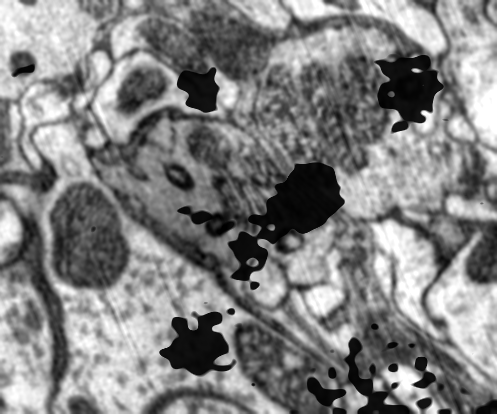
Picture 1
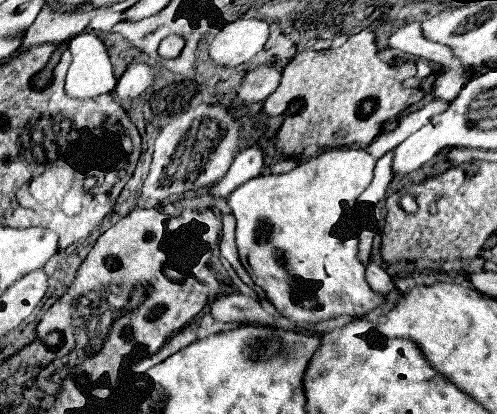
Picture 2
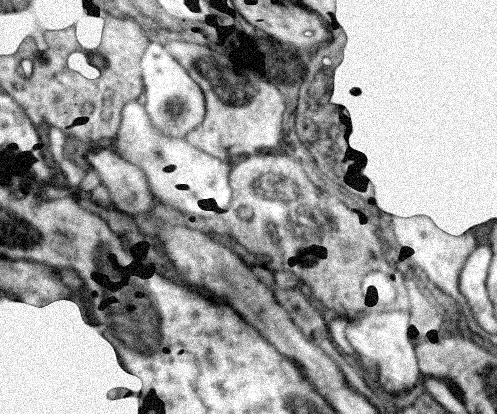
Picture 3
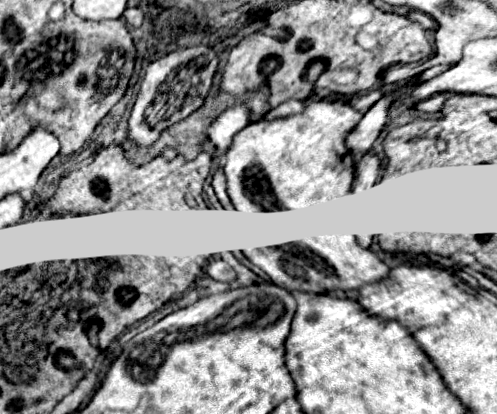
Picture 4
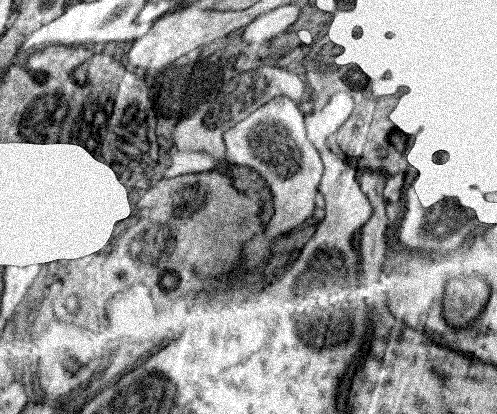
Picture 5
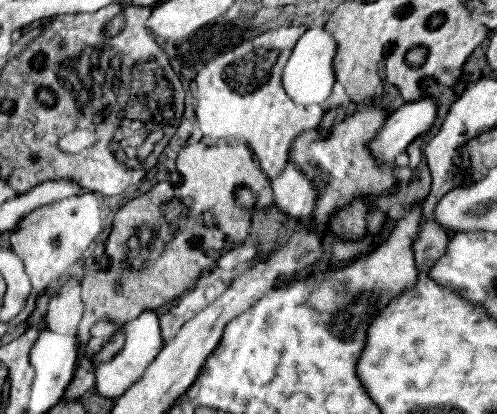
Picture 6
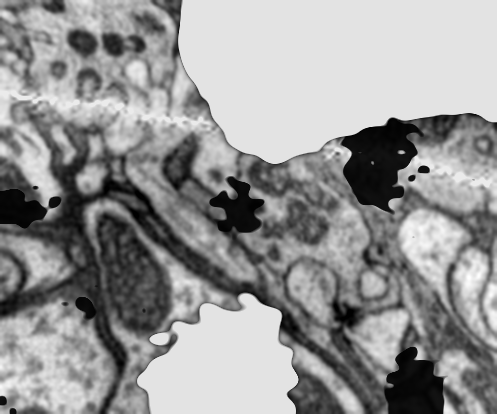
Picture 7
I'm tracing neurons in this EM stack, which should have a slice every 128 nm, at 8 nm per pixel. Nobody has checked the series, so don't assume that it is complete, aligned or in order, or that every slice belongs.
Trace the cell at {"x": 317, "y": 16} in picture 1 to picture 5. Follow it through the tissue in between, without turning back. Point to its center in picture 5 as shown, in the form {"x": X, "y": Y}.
{"x": 113, "y": 19}

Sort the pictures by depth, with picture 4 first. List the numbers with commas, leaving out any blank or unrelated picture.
4, 2, 6, 3, 7, 5, 1

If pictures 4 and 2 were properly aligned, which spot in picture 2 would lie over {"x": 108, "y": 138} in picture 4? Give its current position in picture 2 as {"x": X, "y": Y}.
{"x": 106, "y": 213}

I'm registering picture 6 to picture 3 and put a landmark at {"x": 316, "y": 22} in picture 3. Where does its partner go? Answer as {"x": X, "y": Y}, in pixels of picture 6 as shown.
{"x": 173, "y": 11}

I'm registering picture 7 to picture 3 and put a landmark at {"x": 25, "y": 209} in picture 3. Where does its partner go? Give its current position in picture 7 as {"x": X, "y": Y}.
{"x": 42, "y": 185}

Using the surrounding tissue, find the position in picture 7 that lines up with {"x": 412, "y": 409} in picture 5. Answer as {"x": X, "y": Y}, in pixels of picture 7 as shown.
{"x": 33, "y": 374}

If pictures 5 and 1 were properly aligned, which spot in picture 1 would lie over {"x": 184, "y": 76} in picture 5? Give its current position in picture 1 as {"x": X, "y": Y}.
{"x": 256, "y": 32}

